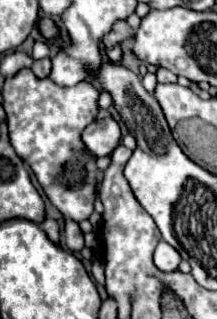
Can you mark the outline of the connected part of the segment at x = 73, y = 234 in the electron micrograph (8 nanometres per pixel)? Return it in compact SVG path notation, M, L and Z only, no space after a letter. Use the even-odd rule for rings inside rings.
M65 219L63 237L65 237L65 245L67 245L71 251L81 251L81 249L83 249L83 233L81 233L81 229L79 229L79 223L75 223L75 221L71 221L71 219Z

